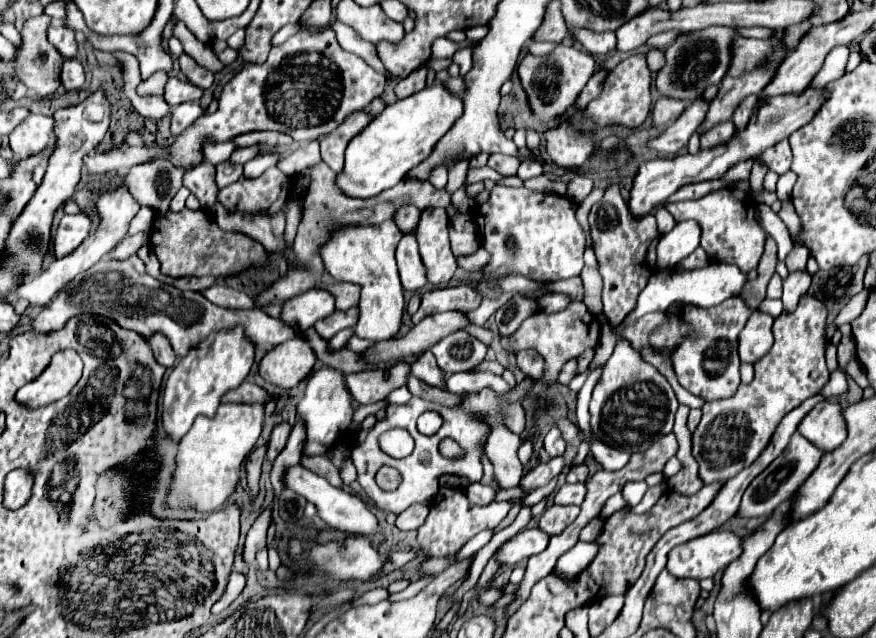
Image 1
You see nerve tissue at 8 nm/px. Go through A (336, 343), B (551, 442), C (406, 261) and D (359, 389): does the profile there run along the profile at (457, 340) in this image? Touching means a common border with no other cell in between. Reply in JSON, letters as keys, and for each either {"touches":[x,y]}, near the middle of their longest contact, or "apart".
{"A":"apart","B":"apart","C":"apart","D":"apart"}

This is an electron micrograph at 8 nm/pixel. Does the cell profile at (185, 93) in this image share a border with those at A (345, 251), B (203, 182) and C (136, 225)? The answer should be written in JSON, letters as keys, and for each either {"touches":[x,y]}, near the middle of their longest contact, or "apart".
{"A":"apart","B":"apart","C":"apart"}

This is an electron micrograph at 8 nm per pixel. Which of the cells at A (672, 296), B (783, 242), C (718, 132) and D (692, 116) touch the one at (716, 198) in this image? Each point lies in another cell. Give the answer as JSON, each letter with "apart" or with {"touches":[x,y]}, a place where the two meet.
{"A":{"touches":[732,264]},"B":{"touches":[757,220]},"C":"apart","D":"apart"}

